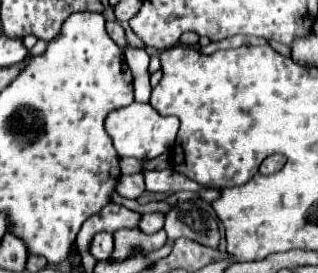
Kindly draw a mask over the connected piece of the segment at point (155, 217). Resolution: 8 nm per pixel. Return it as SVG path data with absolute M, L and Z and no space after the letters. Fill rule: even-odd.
M147 213L139 221L139 229L143 233L155 233L155 231L163 229L163 221L165 221L165 215L163 213Z

